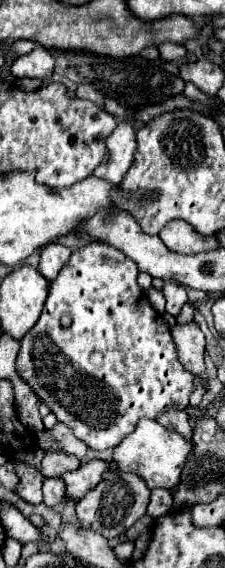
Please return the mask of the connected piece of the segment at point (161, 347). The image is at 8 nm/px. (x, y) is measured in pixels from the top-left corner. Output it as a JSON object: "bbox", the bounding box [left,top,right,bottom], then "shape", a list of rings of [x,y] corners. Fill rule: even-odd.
{"bbox":[17,242,193,450],"shape":[[[105,242],[73,250],[69,262],[49,286],[39,322],[21,338],[17,374],[57,414],[59,422],[67,424],[93,450],[115,448],[135,430],[139,418],[155,418],[171,404],[187,408],[189,394],[193,392],[193,374],[179,364],[165,320],[141,314],[139,302],[143,292],[137,284],[137,274],[137,264]],[[63,314],[71,316],[71,326],[67,328],[61,324]]]}

